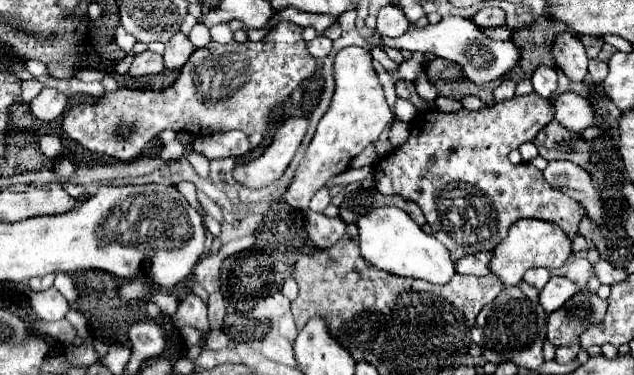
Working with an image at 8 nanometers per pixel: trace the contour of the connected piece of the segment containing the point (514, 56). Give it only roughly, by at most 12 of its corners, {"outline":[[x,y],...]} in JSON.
{"outline":[[443,17],[383,47],[421,51],[483,85],[511,73],[521,49],[473,21]]}

